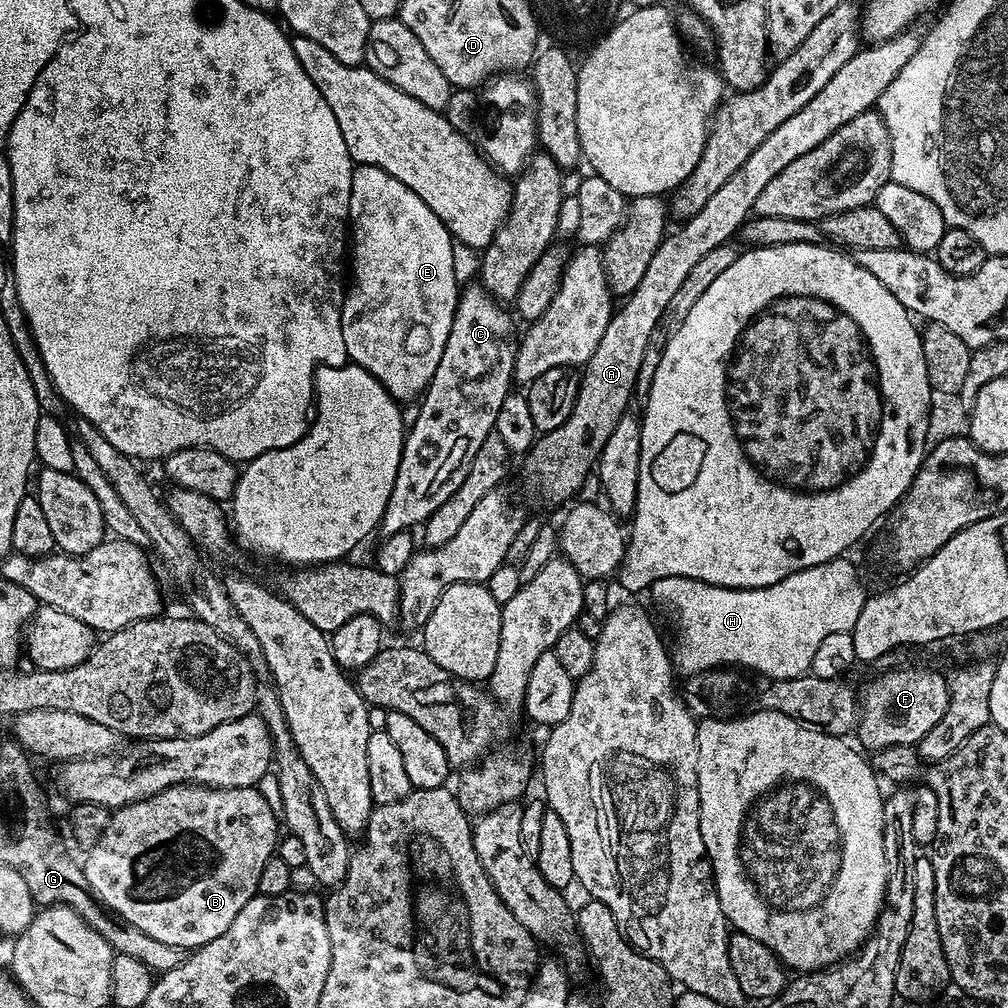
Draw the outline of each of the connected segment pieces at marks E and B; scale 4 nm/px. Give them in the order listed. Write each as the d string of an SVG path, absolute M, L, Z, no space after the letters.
M362 164L353 167L348 219L350 221L350 283L347 285L344 301L340 307L342 310L342 342L346 342L346 354L351 363L362 366L362 370L378 378L378 382L382 382L385 390L398 402L412 399L415 401L428 389L430 378L434 378L434 370L438 370L438 362L442 362L442 350L446 350L446 338L450 338L450 326L456 313L458 282L454 278L453 238L448 233L448 228L438 218L438 214L434 214L434 210L430 210L430 206L426 206L426 202L422 202L422 198L418 198L418 194L414 194L410 186L402 186L398 178L386 174L386 170L378 166Z
M195 783L178 784L154 794L153 797L138 801L136 804L128 804L115 809L109 815L108 824L102 830L97 844L83 857L82 867L86 874L86 882L90 882L94 894L107 908L112 909L122 918L126 918L126 922L134 922L134 926L150 934L150 938L158 938L158 942L166 942L166 946L178 946L189 950L202 947L206 942L222 935L230 926L230 922L234 922L234 918L238 916L238 910L242 910L242 906L246 906L246 902L250 902L250 898L257 895L256 887L258 878L262 875L262 866L266 866L266 862L277 851L276 822L278 824L278 816L275 811L272 813L267 798L259 792L260 790L256 786L242 789L220 789L208 788L206 785Z

